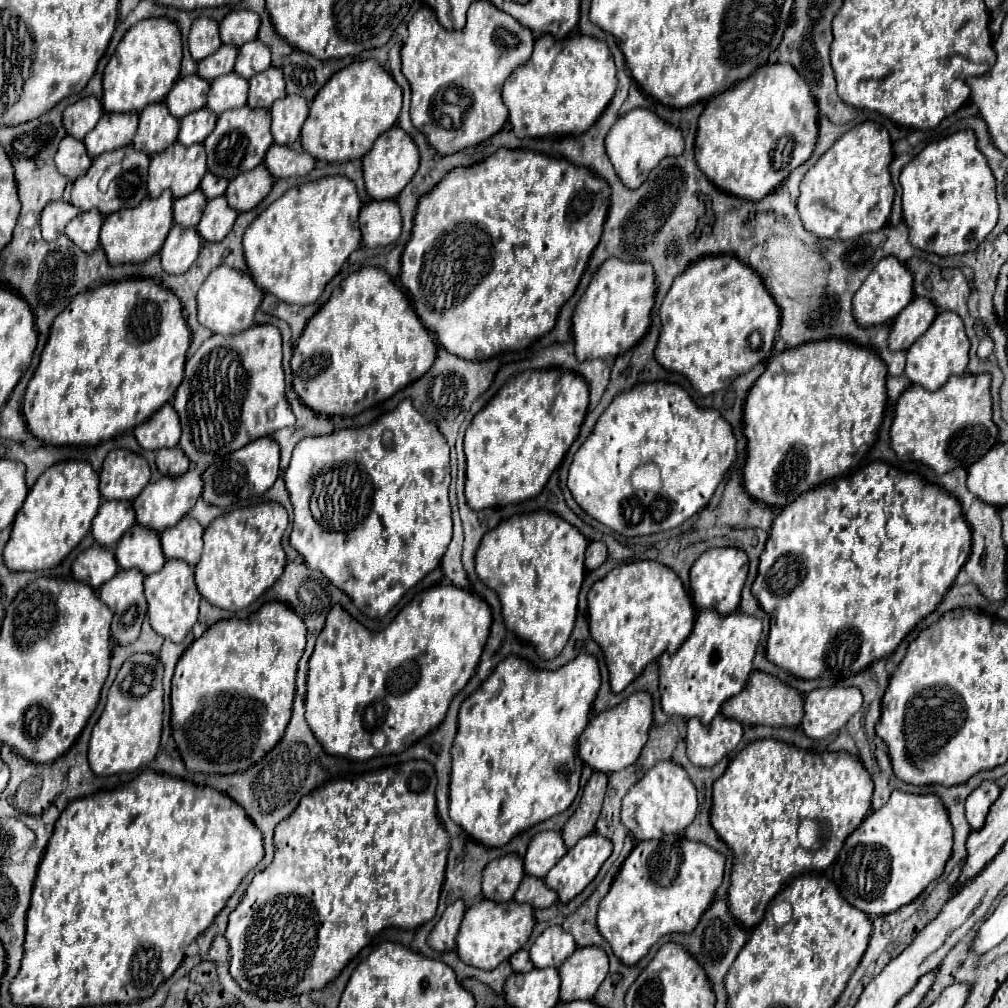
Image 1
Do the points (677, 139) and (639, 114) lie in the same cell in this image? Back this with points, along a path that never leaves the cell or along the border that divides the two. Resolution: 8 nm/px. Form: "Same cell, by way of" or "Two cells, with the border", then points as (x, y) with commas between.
Same cell, by way of (674, 136)

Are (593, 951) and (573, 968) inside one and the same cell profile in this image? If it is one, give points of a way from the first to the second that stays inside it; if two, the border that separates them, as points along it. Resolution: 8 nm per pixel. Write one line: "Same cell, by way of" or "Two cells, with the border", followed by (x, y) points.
Same cell, by way of (580, 969)

